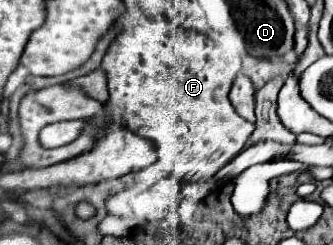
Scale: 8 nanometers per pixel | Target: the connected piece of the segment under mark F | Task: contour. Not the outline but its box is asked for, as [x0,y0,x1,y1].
[18,19,253,181]

